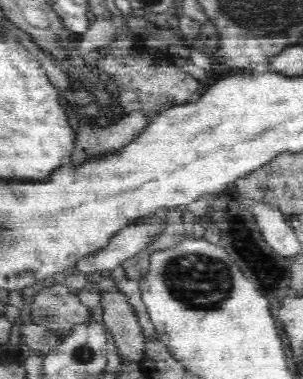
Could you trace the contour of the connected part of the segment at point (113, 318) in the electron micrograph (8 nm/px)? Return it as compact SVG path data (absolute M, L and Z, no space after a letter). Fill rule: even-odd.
M111 289L100 294L103 324L113 337L121 360L139 362L146 350L146 337L125 294Z

